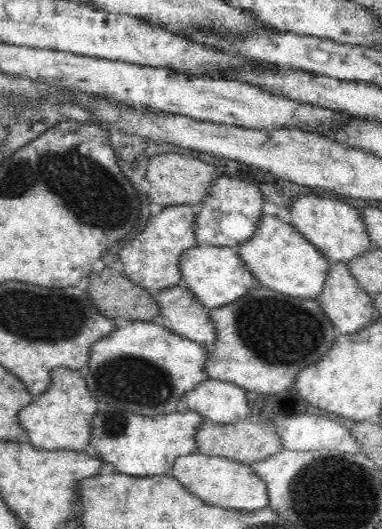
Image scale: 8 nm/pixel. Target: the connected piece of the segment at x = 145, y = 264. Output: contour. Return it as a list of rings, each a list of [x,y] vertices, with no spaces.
[[[190,205],[166,206],[164,210],[149,217],[144,231],[135,239],[124,241],[120,264],[122,272],[133,284],[160,291],[182,283],[177,262],[182,251],[197,245],[193,235],[195,211],[196,208]]]

